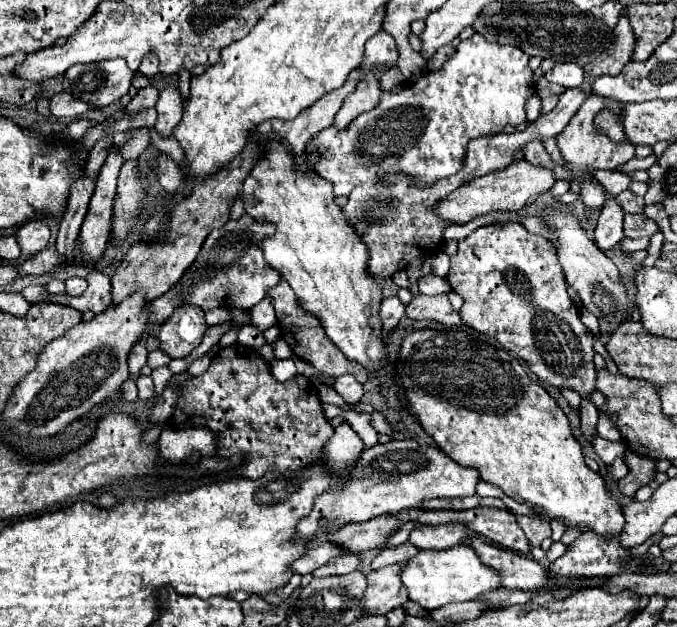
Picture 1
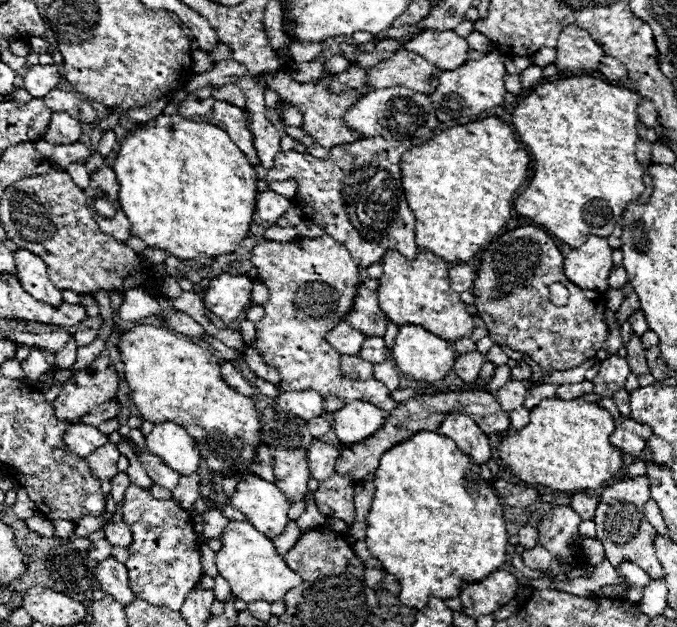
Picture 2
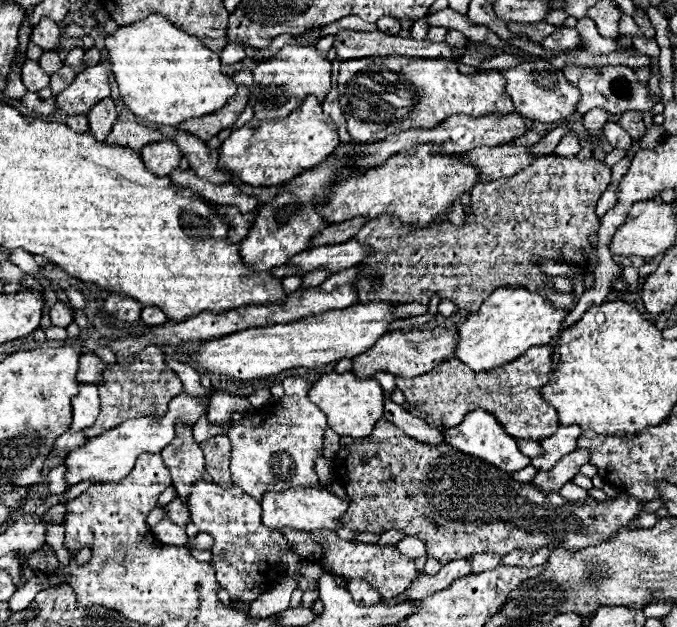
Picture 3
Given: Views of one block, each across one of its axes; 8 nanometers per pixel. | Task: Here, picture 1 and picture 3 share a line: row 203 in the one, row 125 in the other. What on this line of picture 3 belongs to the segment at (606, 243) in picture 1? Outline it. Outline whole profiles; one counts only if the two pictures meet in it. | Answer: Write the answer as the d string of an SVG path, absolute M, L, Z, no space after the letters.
M606 122L606 126L604 126L604 136L608 138L608 142L610 142L614 148L620 148L620 150L630 150L630 148L632 148L632 138L630 138L628 132L624 132L616 122Z

